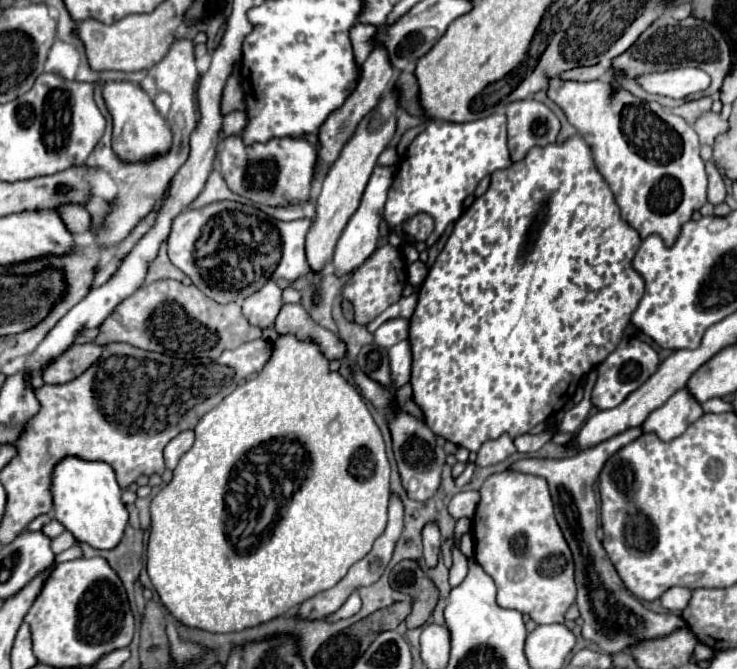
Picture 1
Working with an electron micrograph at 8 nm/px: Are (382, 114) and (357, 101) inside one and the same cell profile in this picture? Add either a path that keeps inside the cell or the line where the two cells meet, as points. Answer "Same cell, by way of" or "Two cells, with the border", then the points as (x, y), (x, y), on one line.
Two cells, with the border (340, 154), (343, 147), (354, 137), (359, 123), (378, 106), (383, 95), (387, 94), (388, 90), (392, 90)

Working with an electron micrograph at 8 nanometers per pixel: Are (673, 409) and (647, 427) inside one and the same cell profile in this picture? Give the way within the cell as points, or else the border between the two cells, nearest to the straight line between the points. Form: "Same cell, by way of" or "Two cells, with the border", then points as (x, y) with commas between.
Same cell, by way of (660, 417)

